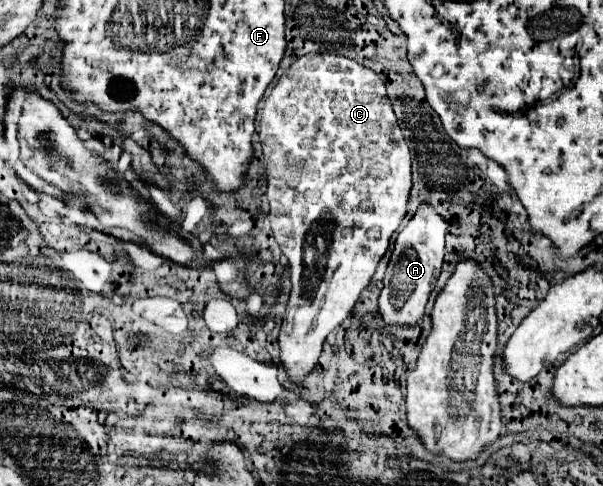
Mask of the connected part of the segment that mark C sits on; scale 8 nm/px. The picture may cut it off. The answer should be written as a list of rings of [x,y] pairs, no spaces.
[[[307,53],[303,57],[299,57],[275,83],[275,87],[271,89],[265,107],[263,107],[263,115],[261,115],[261,123],[259,123],[259,141],[263,147],[263,161],[265,161],[265,171],[267,171],[267,199],[271,203],[271,229],[273,235],[281,247],[281,253],[287,257],[289,267],[291,267],[291,295],[289,295],[289,303],[287,303],[287,315],[283,319],[281,325],[281,333],[279,333],[279,345],[281,345],[281,363],[285,365],[285,369],[291,373],[291,379],[295,383],[301,383],[303,377],[313,371],[319,363],[319,353],[323,349],[323,343],[327,339],[327,335],[339,325],[343,323],[353,305],[359,299],[359,293],[367,287],[367,283],[371,281],[379,259],[385,255],[391,235],[395,233],[395,229],[399,227],[401,219],[407,213],[407,197],[411,191],[411,151],[405,143],[403,131],[399,129],[395,111],[393,111],[393,103],[387,95],[387,85],[385,81],[373,71],[367,69],[363,65],[359,65],[353,59],[341,57],[341,55],[327,55],[327,53]]]

